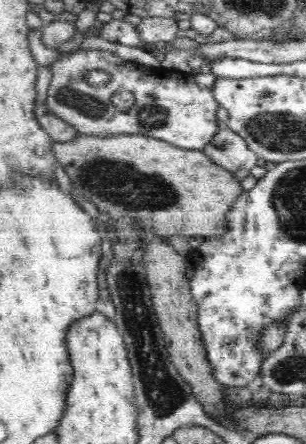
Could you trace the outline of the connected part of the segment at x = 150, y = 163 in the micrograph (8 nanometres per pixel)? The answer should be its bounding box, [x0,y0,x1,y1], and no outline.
[52,133,243,237]

